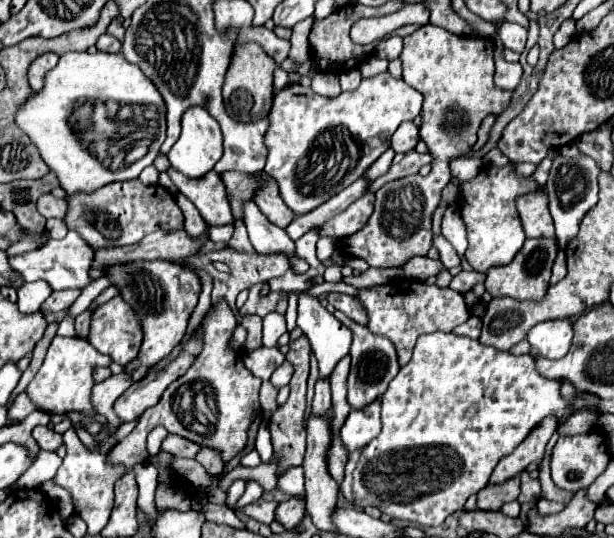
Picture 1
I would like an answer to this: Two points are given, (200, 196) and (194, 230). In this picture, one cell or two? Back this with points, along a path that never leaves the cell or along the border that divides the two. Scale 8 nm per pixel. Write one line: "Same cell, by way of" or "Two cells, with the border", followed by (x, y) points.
Two cells, with the border (179, 193), (184, 194), (194, 204), (194, 207), (197, 208), (199, 214), (201, 214), (207, 226)

